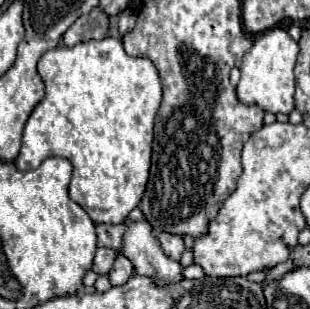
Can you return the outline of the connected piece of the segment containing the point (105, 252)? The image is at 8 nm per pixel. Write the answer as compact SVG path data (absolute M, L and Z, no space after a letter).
M98 248L96 256L94 256L94 266L92 266L92 270L94 270L96 274L106 274L106 272L112 268L114 258L116 258L116 250L112 250L112 248Z

